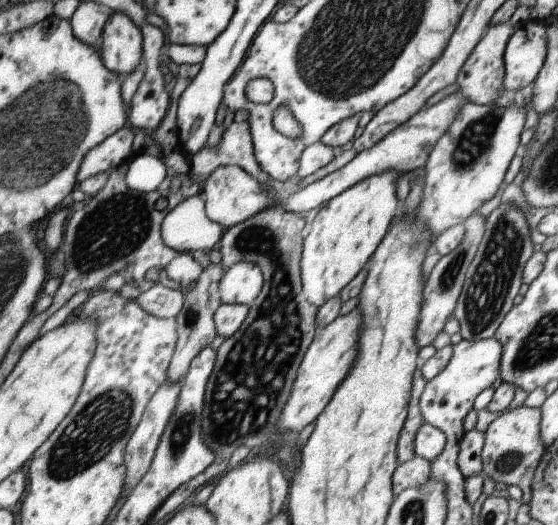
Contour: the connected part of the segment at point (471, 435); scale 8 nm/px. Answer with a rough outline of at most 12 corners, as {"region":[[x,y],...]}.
{"region":[[465,431],[456,464],[463,478],[481,473],[484,433]]}

